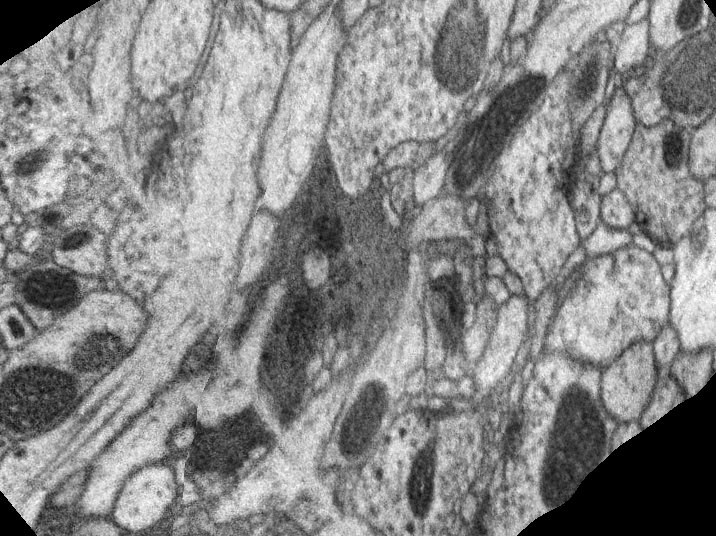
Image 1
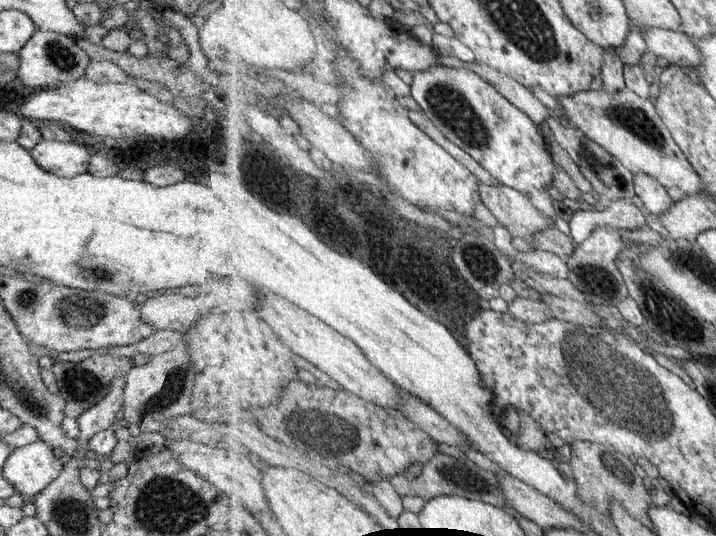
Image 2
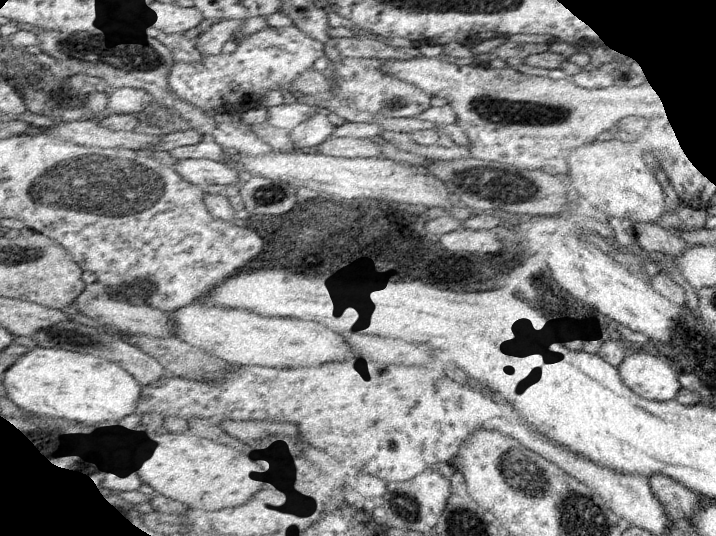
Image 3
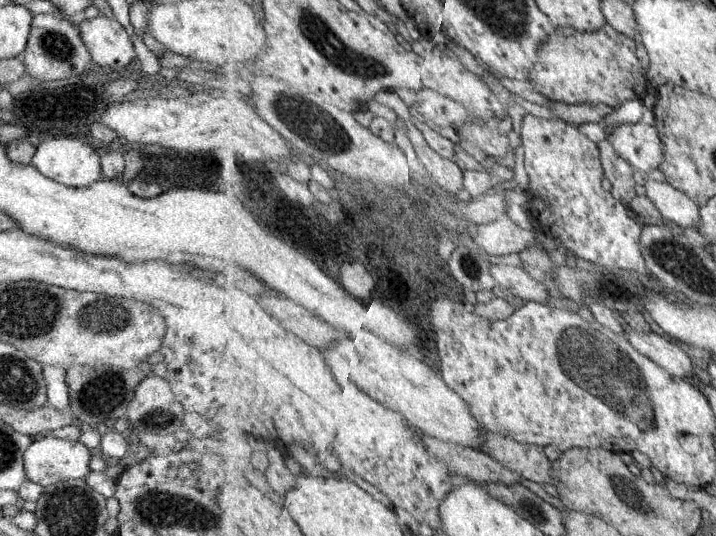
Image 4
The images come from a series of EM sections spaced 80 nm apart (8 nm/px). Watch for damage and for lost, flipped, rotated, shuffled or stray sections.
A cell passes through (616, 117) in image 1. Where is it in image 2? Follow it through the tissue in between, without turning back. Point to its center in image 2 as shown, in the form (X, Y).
(655, 197)

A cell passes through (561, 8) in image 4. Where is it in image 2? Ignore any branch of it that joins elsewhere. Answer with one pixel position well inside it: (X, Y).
(600, 11)

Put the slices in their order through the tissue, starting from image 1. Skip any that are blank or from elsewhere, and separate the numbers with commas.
1, 4, 3, 2

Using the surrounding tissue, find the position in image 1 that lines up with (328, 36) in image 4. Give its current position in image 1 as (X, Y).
(428, 481)

